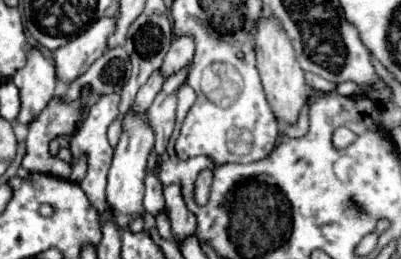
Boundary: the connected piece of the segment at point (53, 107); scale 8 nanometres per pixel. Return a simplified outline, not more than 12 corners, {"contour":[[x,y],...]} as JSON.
{"contour":[[90,86],[76,104],[54,96],[28,126],[22,166],[70,178],[70,164],[48,154],[50,140],[70,136]]}

